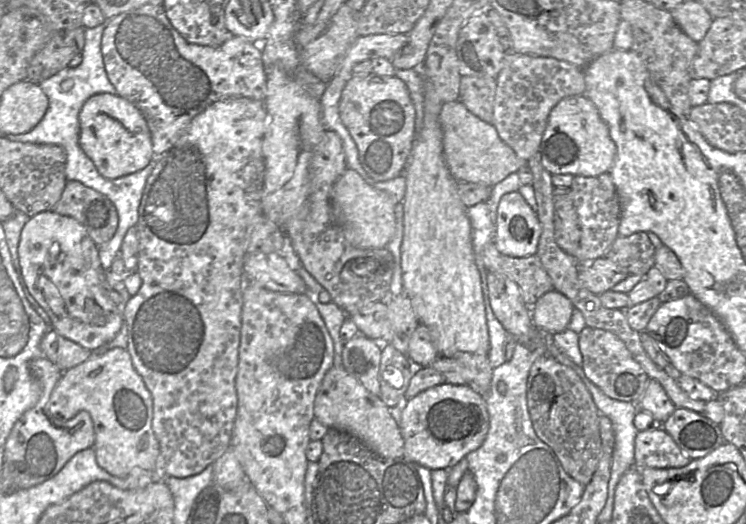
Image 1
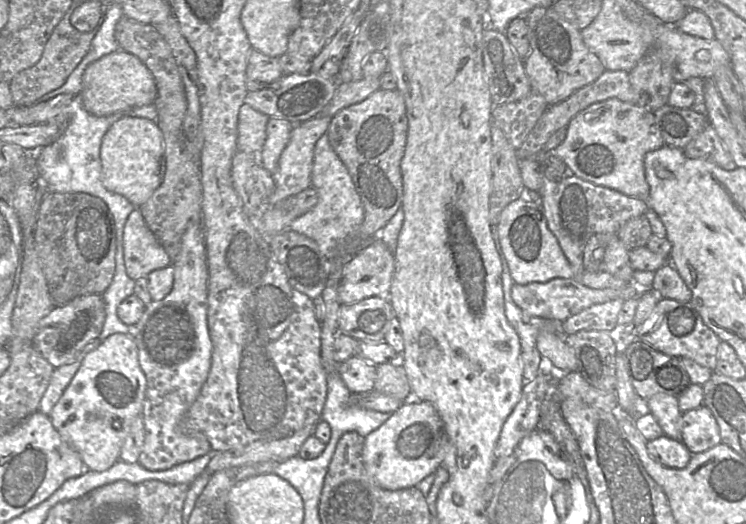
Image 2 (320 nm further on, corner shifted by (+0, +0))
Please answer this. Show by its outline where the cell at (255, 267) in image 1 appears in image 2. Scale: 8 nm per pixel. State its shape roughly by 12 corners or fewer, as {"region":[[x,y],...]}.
{"region":[[379,237],[342,267],[340,303],[389,300],[394,254]]}

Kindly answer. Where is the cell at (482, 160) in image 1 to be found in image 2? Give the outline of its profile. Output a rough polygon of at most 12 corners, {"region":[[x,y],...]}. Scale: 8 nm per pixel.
{"region":[[609,98],[550,153],[581,179],[647,203],[652,112]]}

